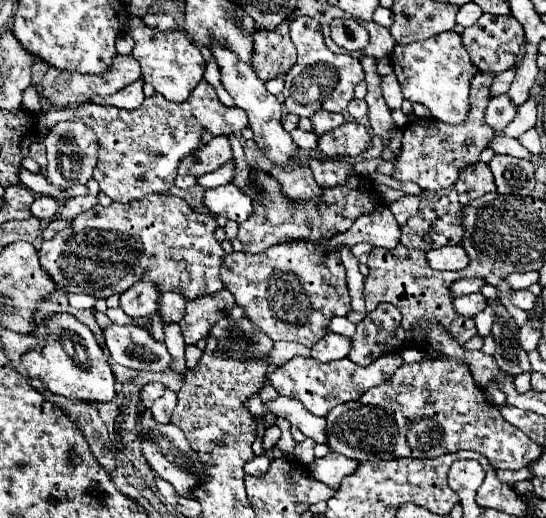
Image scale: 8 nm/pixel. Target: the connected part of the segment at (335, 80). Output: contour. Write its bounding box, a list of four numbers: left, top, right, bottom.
[284,17,364,117]

